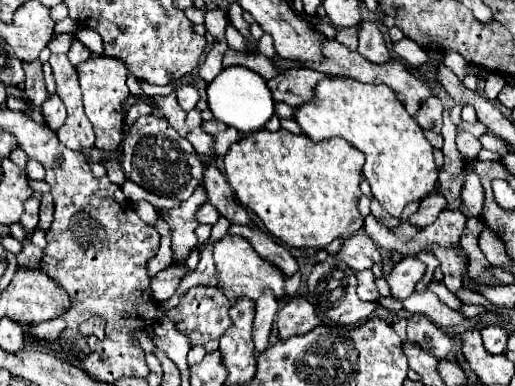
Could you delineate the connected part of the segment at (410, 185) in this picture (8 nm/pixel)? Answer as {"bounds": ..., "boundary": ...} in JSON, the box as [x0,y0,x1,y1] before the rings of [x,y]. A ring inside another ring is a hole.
{"bounds":[292,78,438,218],"boundary":[[[322,78],[316,84],[316,96],[310,102],[298,106],[294,110],[292,120],[298,122],[302,132],[312,142],[320,142],[320,140],[338,136],[338,138],[348,140],[360,152],[364,152],[366,154],[364,176],[372,188],[372,194],[380,202],[380,206],[396,218],[400,218],[400,214],[408,202],[422,200],[424,196],[428,196],[434,190],[434,182],[438,180],[438,168],[436,168],[434,158],[432,158],[434,148],[424,138],[416,120],[396,100],[396,94],[384,86],[374,86],[374,84],[368,86],[368,84],[348,80],[348,78]]]}

